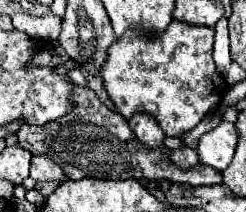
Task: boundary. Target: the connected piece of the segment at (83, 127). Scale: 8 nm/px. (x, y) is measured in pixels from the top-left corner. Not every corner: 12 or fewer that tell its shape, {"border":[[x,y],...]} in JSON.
{"border":[[89,87],[73,109],[23,125],[21,147],[69,179],[221,183],[207,165],[183,171],[145,151],[127,121]]}

